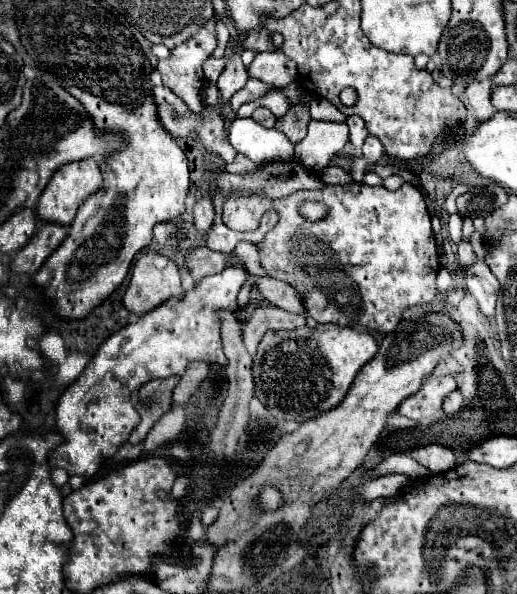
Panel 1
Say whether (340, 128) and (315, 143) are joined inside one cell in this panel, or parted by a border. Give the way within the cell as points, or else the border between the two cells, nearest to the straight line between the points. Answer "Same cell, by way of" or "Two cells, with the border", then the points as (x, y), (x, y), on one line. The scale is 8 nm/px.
Same cell, by way of (327, 134)

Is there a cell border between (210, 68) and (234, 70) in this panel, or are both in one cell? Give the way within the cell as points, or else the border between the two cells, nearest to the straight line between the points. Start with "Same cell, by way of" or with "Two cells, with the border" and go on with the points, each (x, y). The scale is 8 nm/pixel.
Two cells, with the border (217, 84), (218, 78), (220, 77), (220, 74), (222, 73), (224, 66), (226, 65), (225, 57)

